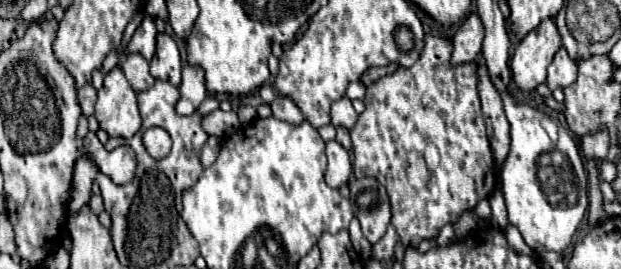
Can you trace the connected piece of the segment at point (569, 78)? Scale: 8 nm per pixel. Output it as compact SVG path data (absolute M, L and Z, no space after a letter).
M564 48L558 50L558 54L554 56L554 62L548 68L548 88L550 92L554 92L556 88L568 88L570 84L574 84L576 80L576 62L570 60L570 56L566 54Z

